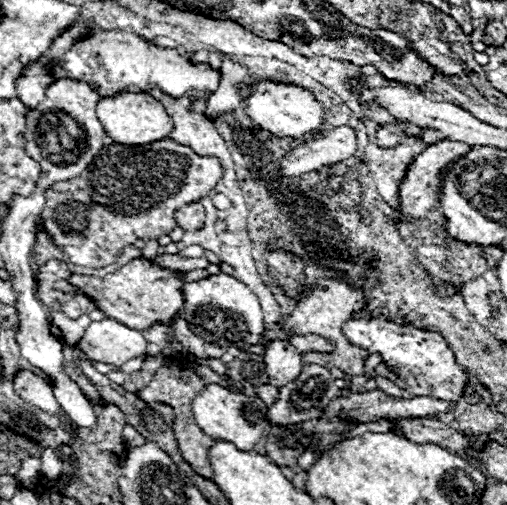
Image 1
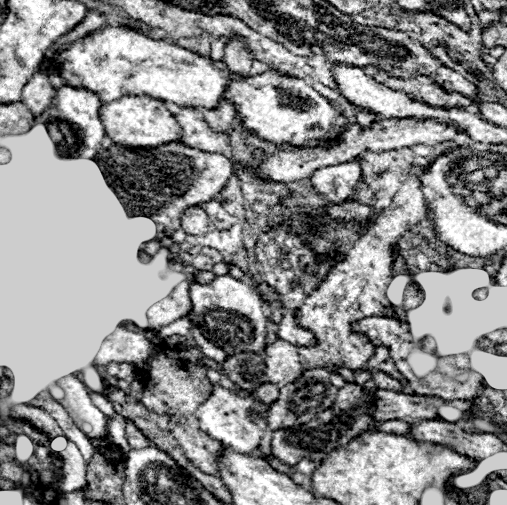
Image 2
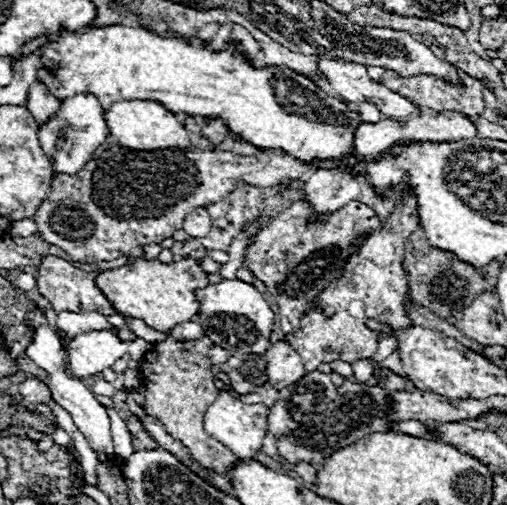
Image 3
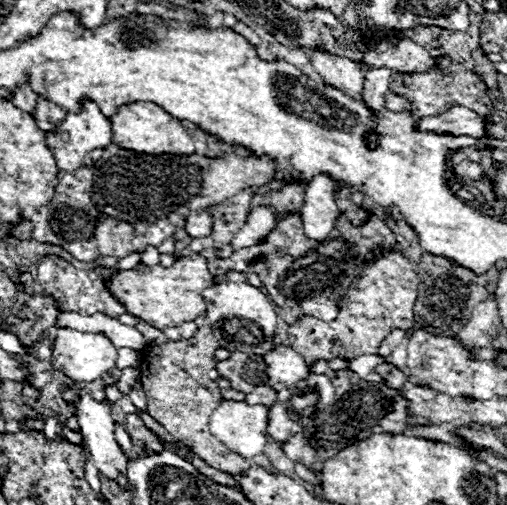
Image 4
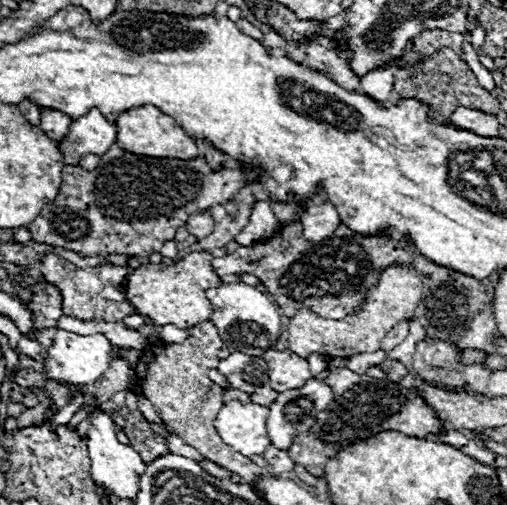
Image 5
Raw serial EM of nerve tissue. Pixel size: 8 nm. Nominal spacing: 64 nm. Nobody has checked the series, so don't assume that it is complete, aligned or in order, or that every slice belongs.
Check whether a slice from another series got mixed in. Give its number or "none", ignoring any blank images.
none

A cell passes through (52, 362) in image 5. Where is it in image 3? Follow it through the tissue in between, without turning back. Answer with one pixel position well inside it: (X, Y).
(92, 351)

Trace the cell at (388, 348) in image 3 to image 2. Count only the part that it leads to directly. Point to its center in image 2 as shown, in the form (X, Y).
(382, 354)

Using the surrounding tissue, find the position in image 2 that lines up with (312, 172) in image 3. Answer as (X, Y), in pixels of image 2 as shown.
(312, 172)

